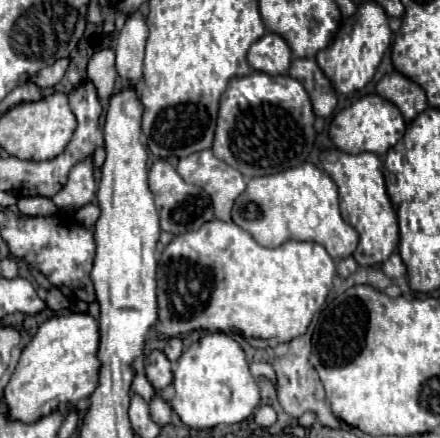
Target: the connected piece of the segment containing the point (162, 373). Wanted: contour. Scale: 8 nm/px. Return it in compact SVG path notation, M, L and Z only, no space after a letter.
M153 350L145 360L147 380L155 386L155 390L163 390L173 382L173 364L161 350Z

